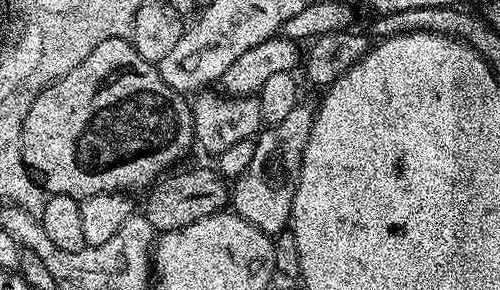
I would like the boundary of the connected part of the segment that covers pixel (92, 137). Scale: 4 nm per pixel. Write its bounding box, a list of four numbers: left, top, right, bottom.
[22,38,195,200]

